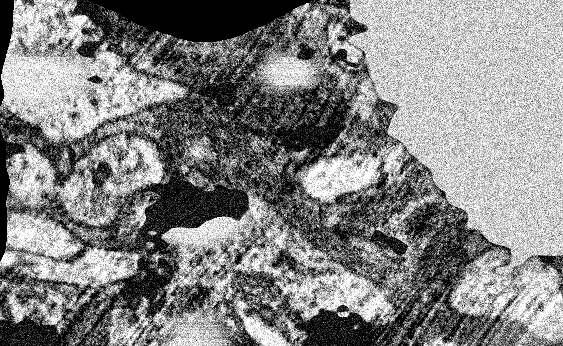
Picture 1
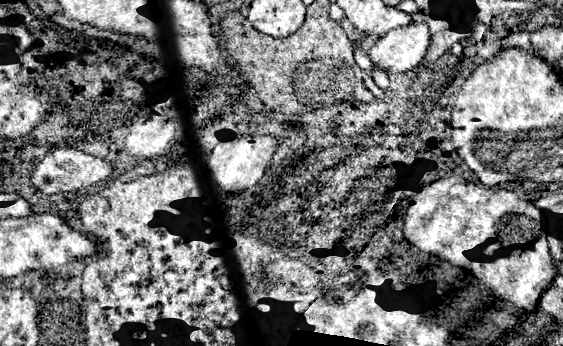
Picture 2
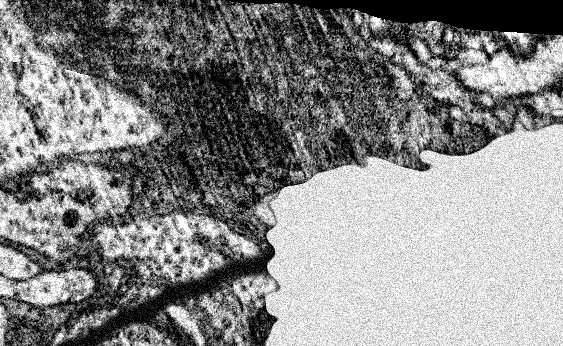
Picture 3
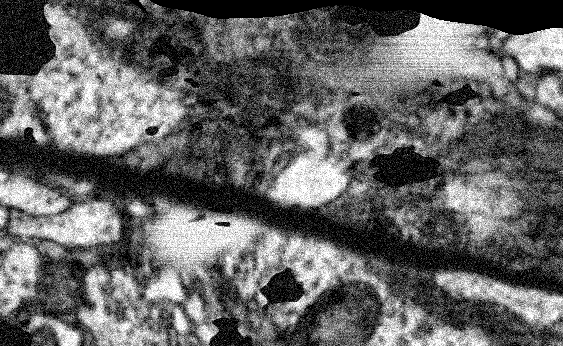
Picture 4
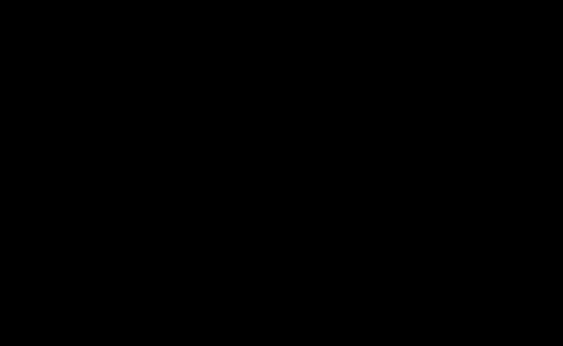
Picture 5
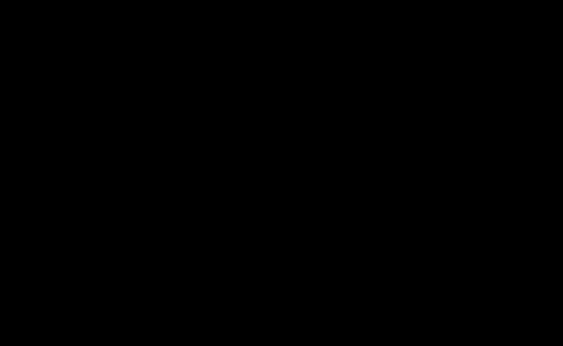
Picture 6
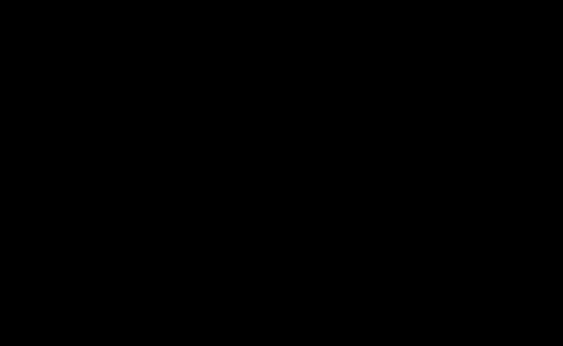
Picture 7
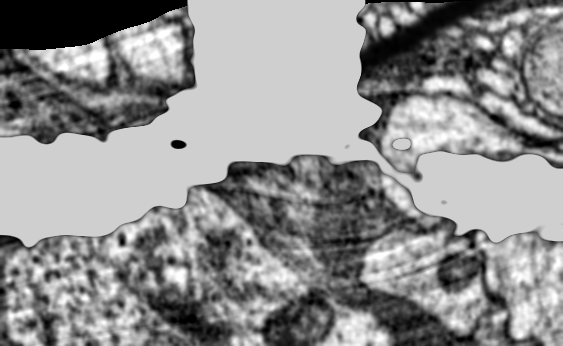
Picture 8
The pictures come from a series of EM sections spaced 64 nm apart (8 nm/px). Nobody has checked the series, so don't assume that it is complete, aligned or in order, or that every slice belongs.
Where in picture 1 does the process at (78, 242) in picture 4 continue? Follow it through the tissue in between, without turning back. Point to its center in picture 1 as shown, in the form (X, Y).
(96, 267)

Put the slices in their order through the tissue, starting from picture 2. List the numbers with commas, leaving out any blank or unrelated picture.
2, 8, 1, 3, 4

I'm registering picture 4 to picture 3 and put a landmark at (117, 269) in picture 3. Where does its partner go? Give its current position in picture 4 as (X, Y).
(132, 204)

